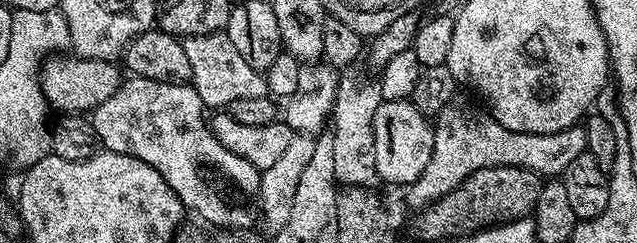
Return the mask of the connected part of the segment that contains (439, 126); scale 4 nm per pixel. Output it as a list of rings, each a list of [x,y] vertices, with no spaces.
[[[460,102],[445,106],[433,119],[432,160],[428,160],[428,168],[424,168],[424,172],[420,172],[413,184],[404,190],[406,202],[413,208],[428,206],[440,196],[452,192],[480,168],[519,166],[543,176],[560,176],[568,164],[576,160],[576,156],[587,153],[585,132],[581,125],[551,134],[512,132],[485,109],[477,110],[466,102]]]

